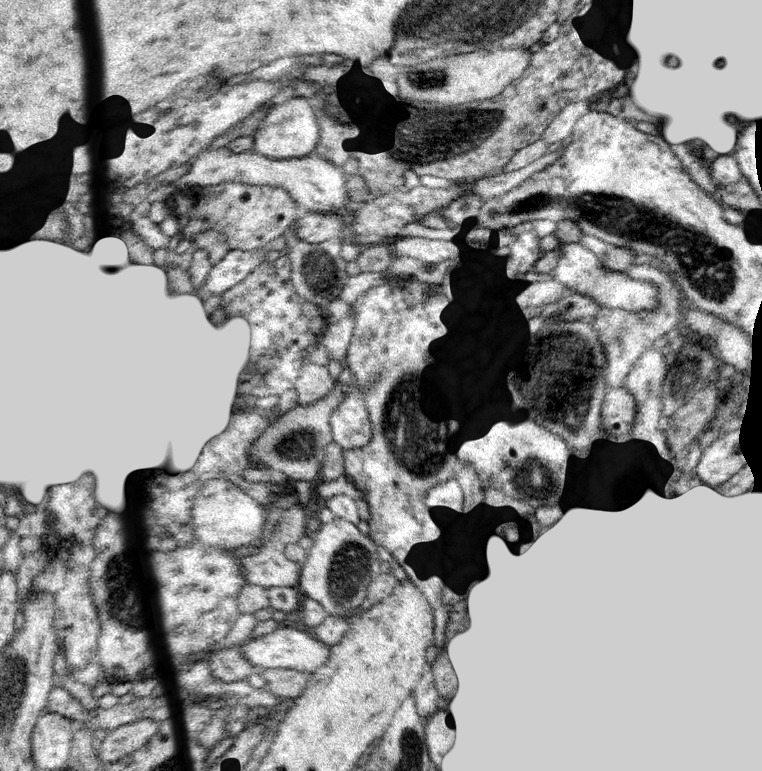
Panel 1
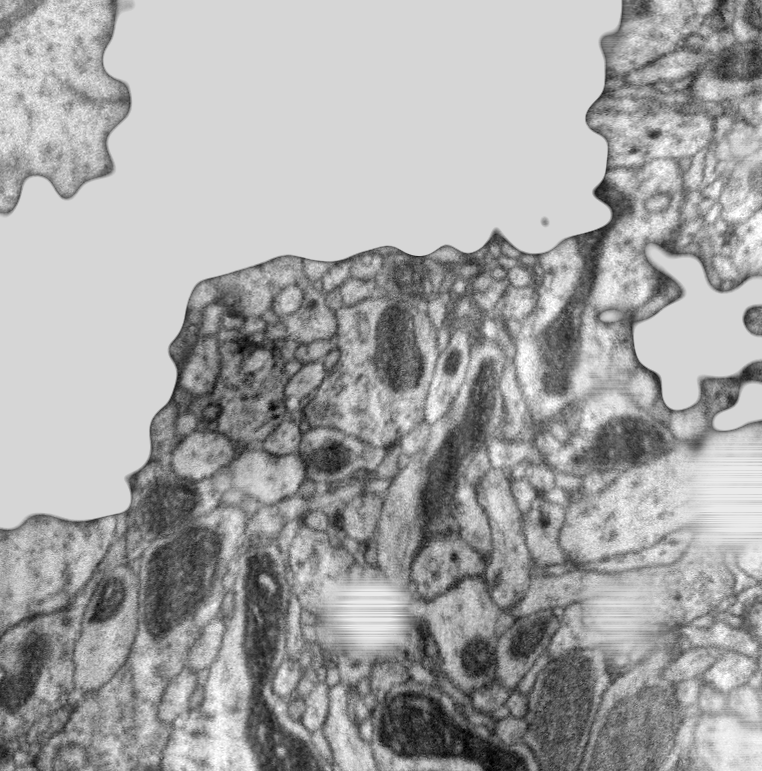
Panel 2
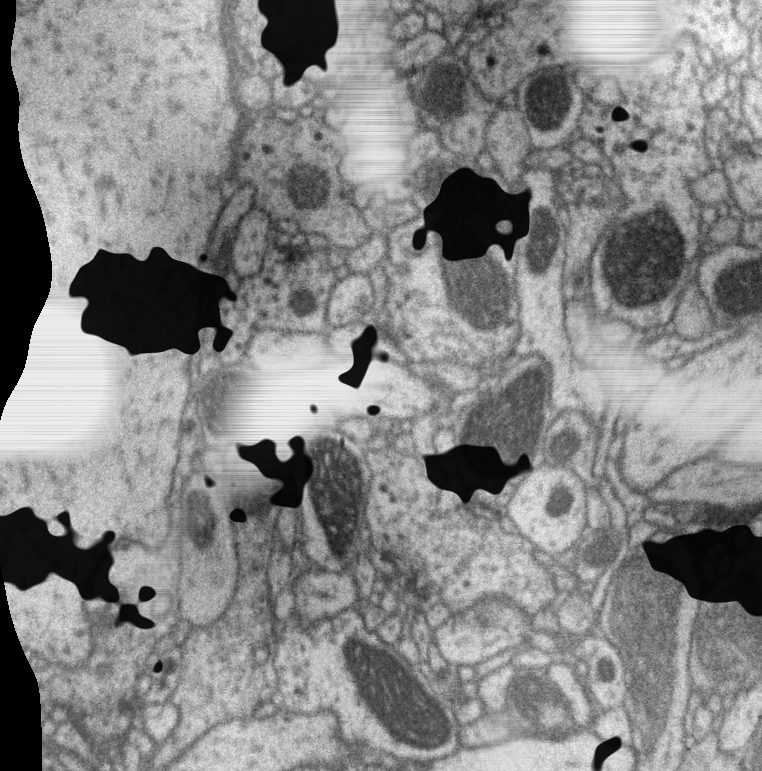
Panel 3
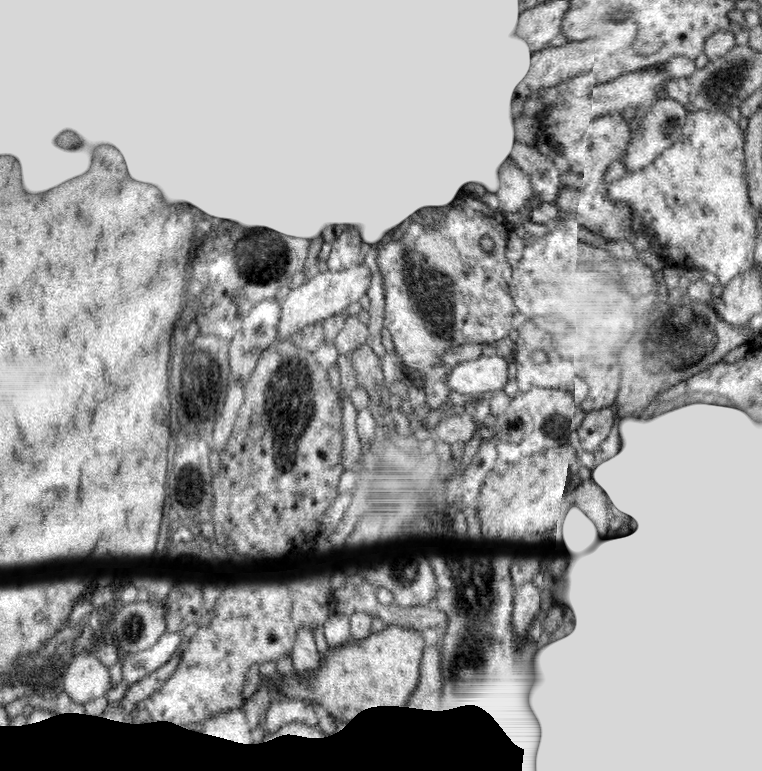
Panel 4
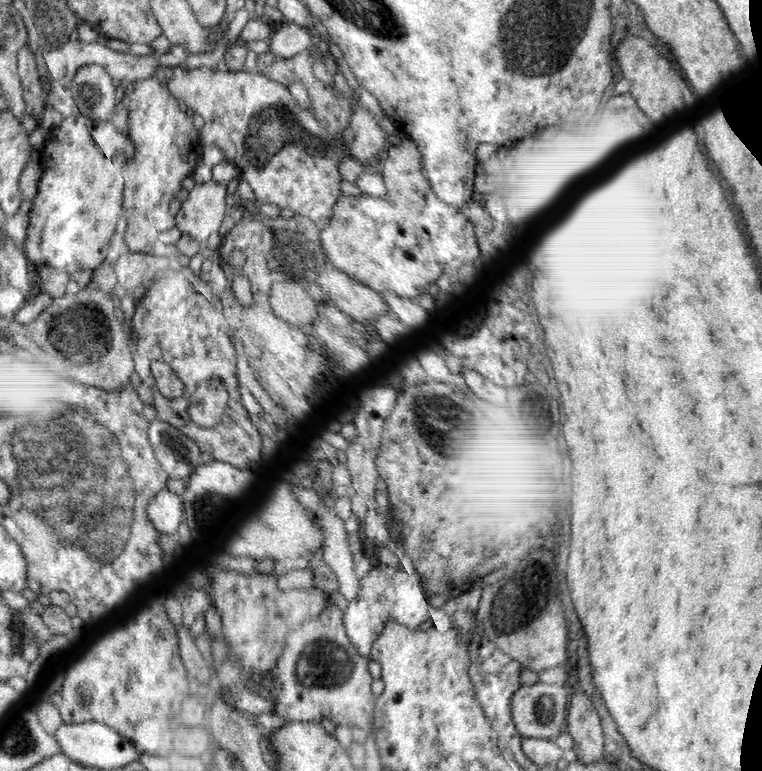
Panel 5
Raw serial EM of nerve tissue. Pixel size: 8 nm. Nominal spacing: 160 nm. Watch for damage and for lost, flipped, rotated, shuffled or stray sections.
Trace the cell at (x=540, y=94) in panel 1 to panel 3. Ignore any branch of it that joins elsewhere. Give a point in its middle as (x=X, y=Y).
(x=220, y=681)

